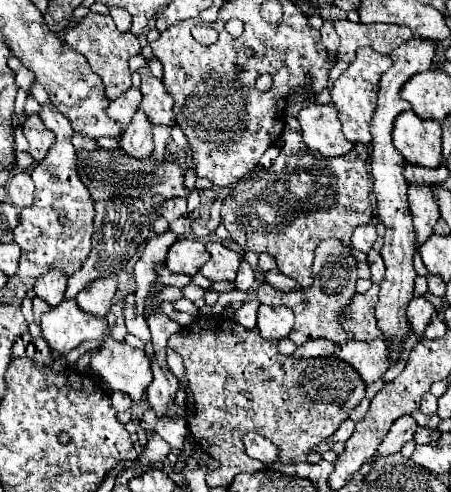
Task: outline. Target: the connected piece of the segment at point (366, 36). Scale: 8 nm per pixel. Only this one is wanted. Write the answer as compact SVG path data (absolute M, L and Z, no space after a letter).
M348 19L336 21L336 33L340 37L338 59L346 63L354 59L356 49L360 47L372 47L378 53L390 55L396 47L414 37L414 33L410 29L404 29L402 25L362 25Z

